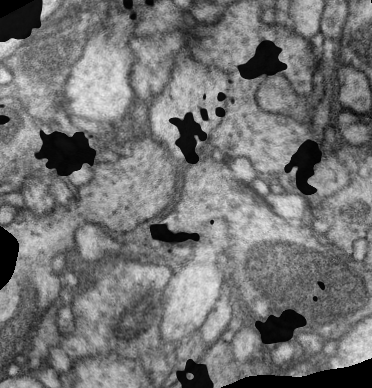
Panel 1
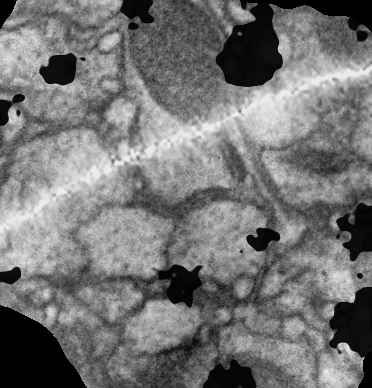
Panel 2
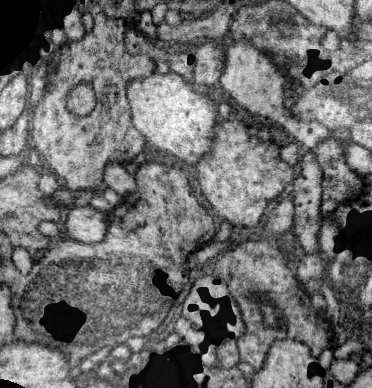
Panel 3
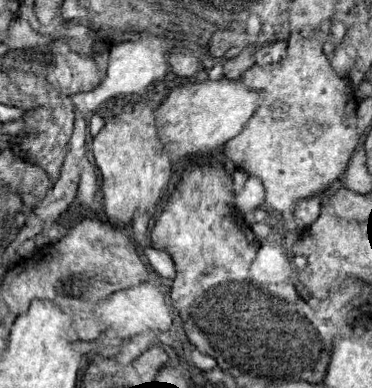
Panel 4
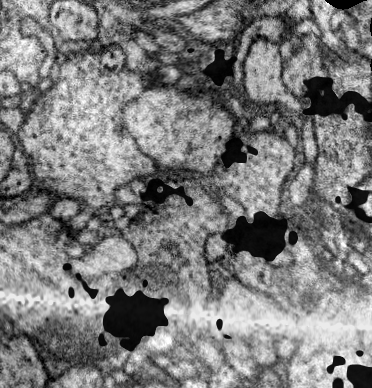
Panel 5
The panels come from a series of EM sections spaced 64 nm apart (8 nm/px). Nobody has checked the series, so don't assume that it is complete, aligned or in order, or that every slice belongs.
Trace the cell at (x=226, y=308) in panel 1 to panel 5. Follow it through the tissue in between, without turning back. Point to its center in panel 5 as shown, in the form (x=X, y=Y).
(x=239, y=356)

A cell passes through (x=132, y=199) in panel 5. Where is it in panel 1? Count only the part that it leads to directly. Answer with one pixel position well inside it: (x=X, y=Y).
(x=242, y=167)

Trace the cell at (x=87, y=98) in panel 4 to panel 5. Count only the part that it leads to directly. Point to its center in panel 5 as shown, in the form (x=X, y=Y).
(x=263, y=68)

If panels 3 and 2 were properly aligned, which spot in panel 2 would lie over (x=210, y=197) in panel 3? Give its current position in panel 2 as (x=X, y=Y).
(x=214, y=204)

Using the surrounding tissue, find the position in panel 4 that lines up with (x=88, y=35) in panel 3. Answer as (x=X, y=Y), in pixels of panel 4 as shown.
(x=326, y=58)

